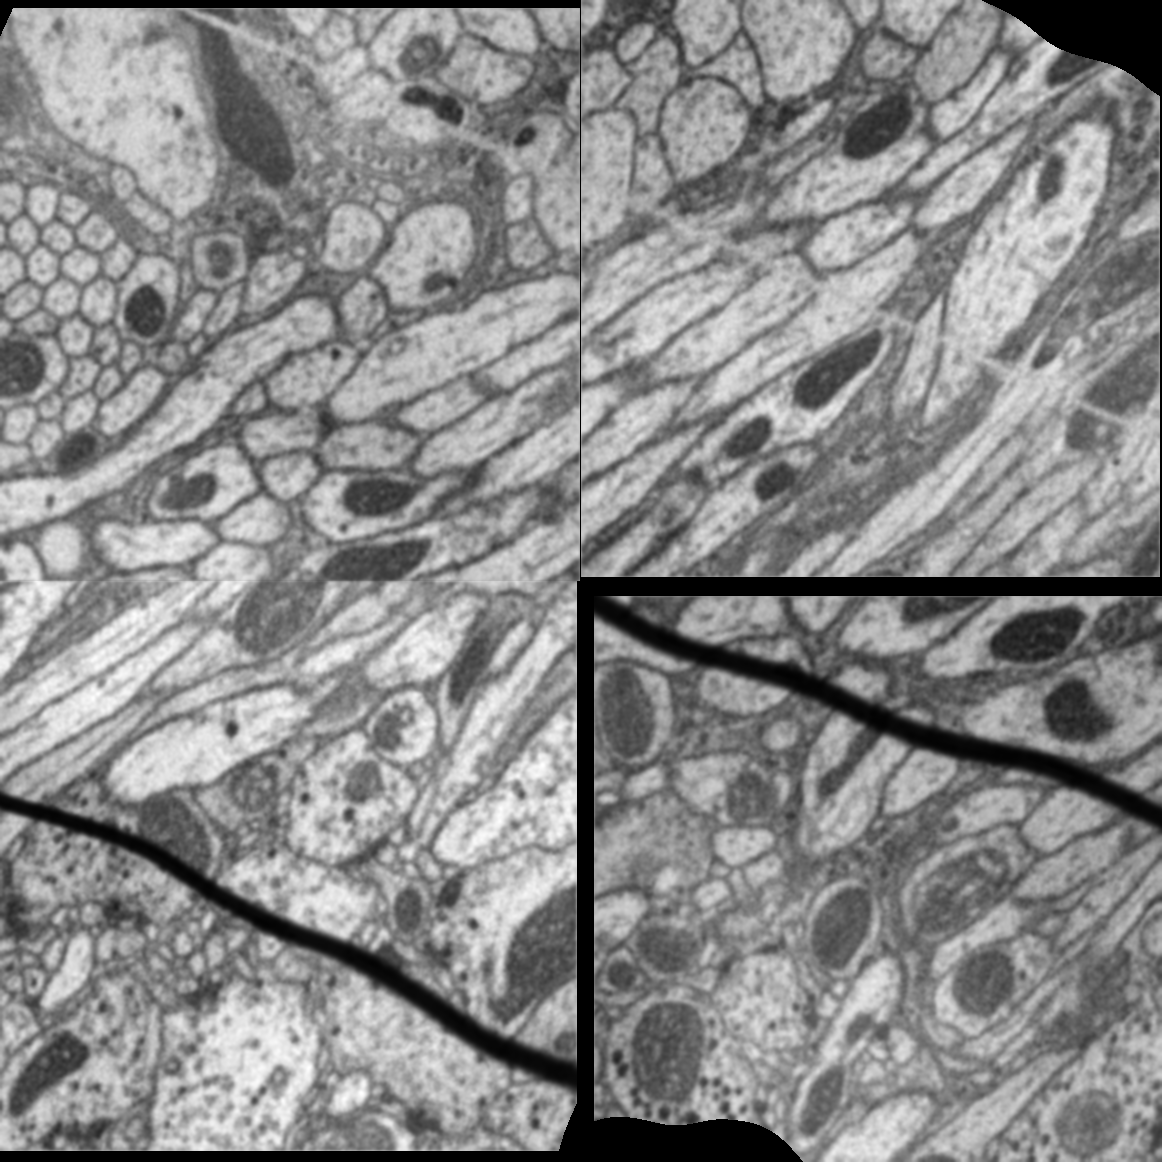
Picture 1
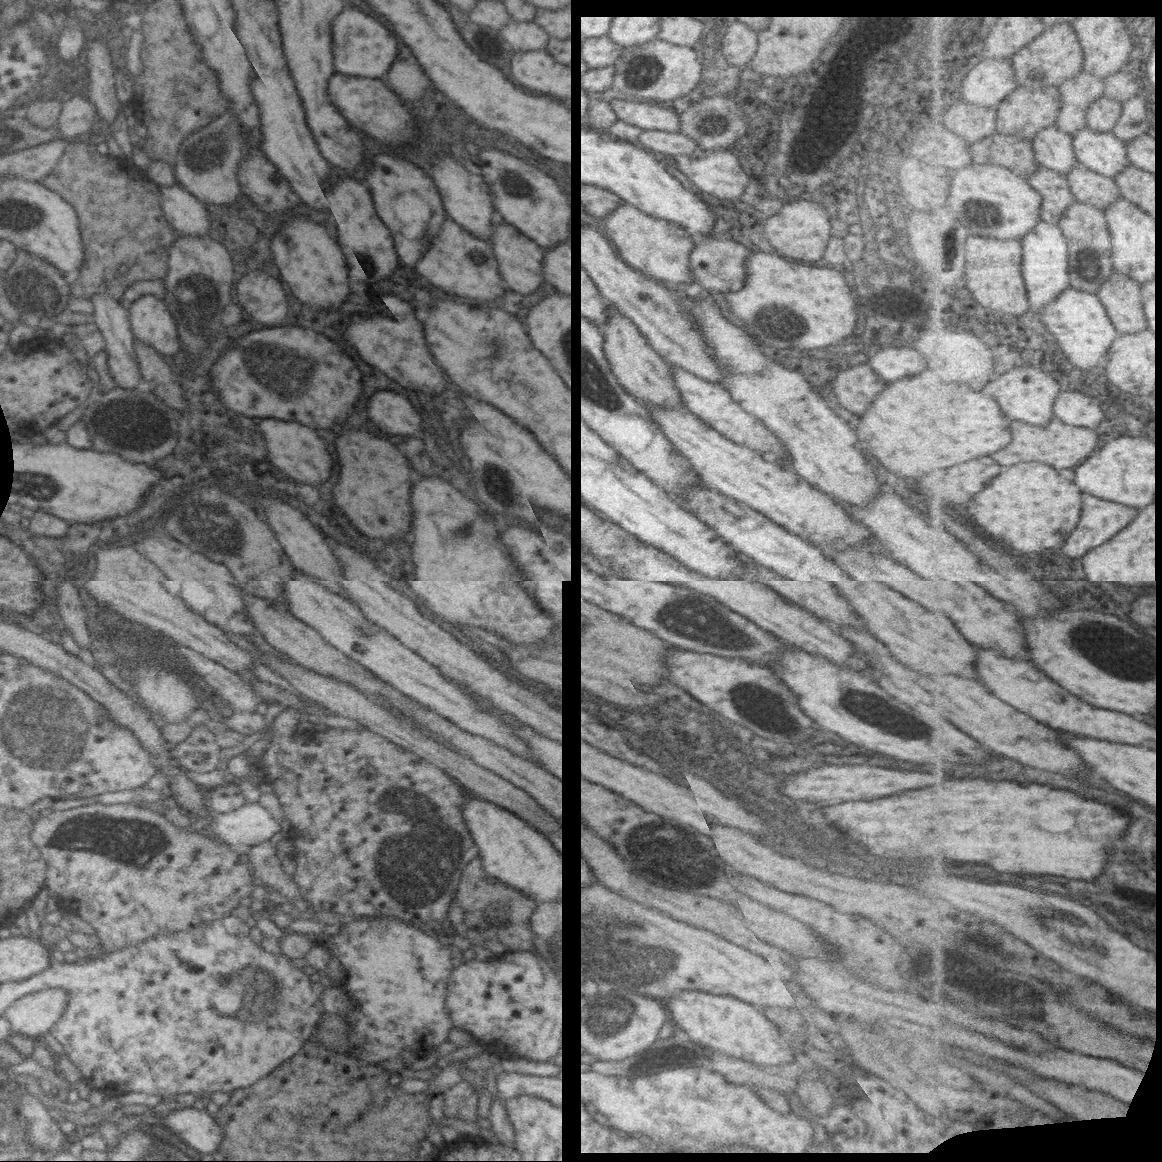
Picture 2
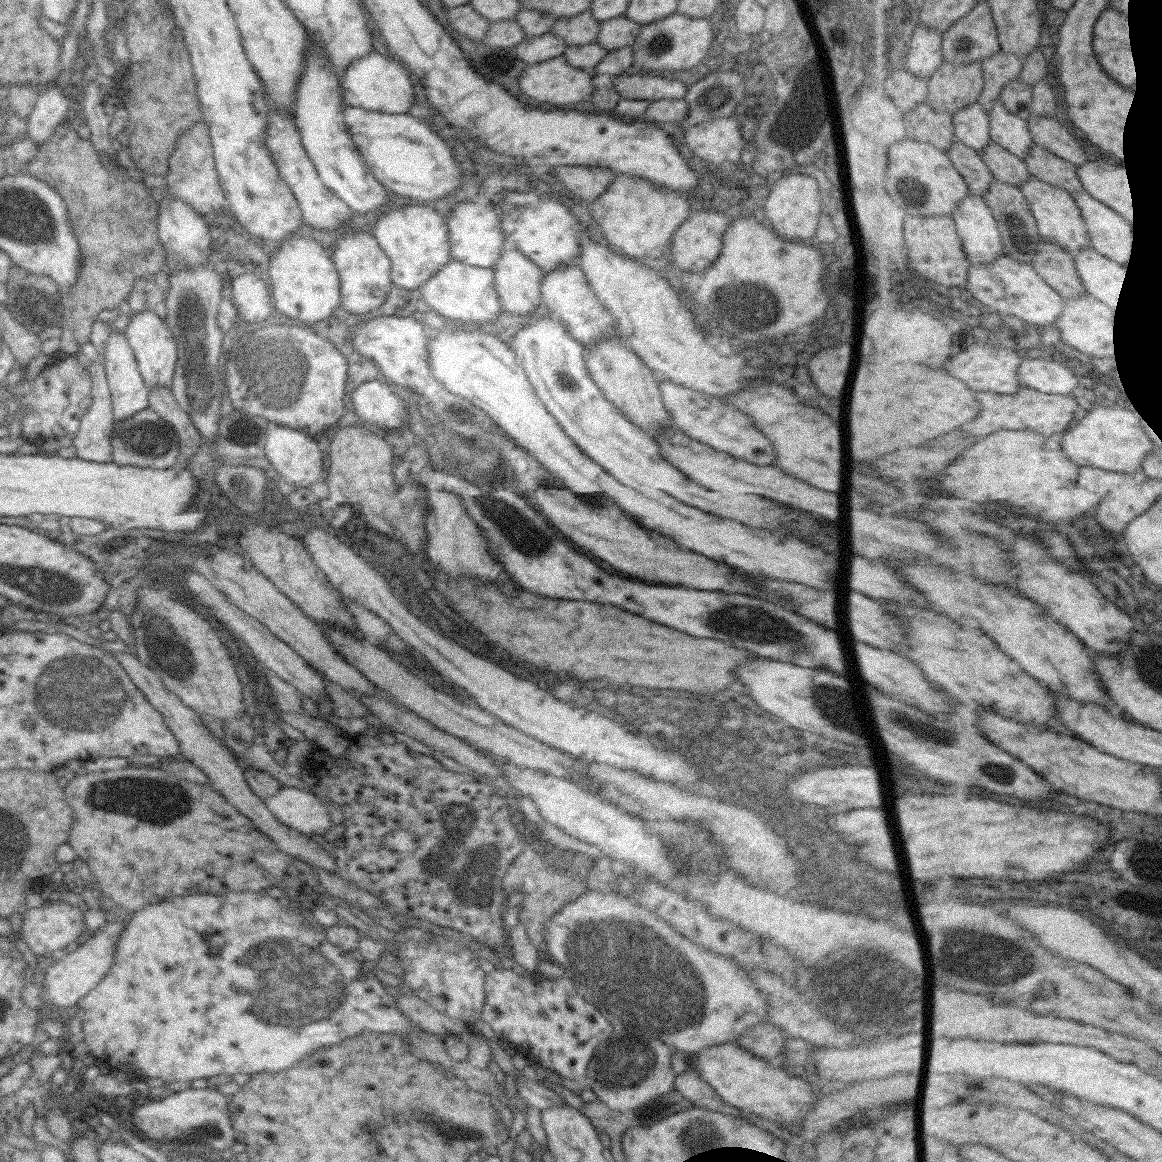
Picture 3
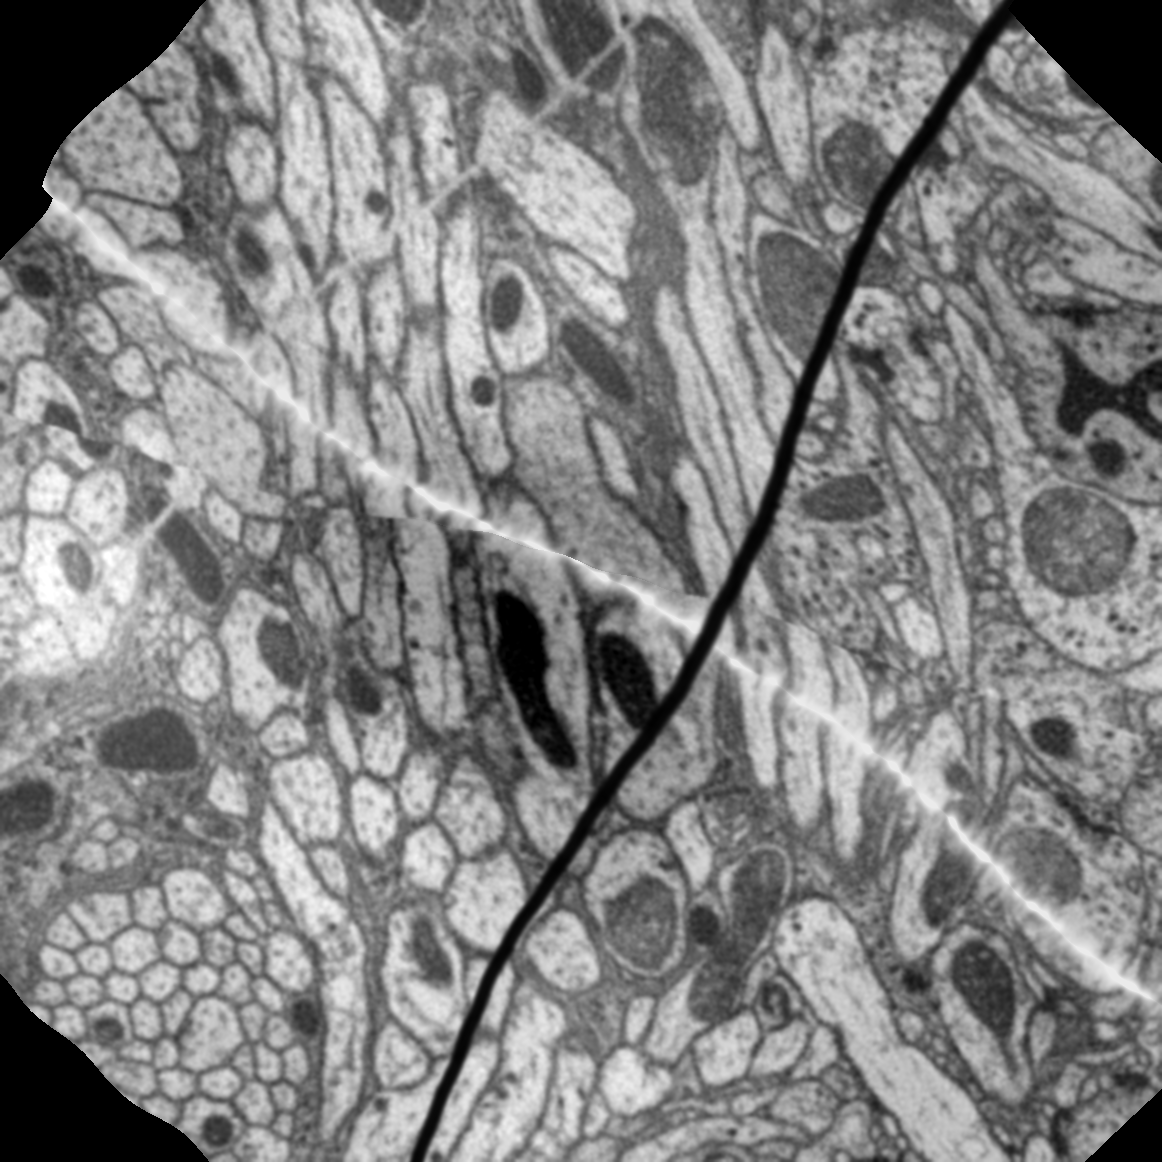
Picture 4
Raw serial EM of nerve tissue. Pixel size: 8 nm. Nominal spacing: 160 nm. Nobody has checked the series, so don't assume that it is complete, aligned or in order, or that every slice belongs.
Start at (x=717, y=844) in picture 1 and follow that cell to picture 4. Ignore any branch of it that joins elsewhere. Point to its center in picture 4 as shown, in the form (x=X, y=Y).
(x=724, y=1054)

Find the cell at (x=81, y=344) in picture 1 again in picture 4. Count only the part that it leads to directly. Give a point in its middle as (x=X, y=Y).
(x=203, y=978)

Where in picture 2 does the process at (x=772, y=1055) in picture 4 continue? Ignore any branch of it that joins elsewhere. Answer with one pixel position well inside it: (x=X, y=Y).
(x=114, y=321)

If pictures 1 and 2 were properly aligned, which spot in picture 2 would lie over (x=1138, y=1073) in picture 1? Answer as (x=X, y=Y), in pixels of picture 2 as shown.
(x=109, y=756)

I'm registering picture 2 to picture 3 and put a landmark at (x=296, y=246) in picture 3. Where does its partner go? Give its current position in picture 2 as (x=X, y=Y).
(x=309, y=249)

